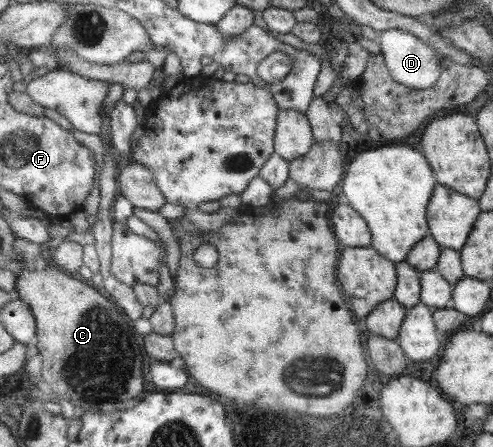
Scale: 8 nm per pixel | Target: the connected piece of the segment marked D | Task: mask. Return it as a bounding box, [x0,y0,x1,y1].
[377,28,447,89]

